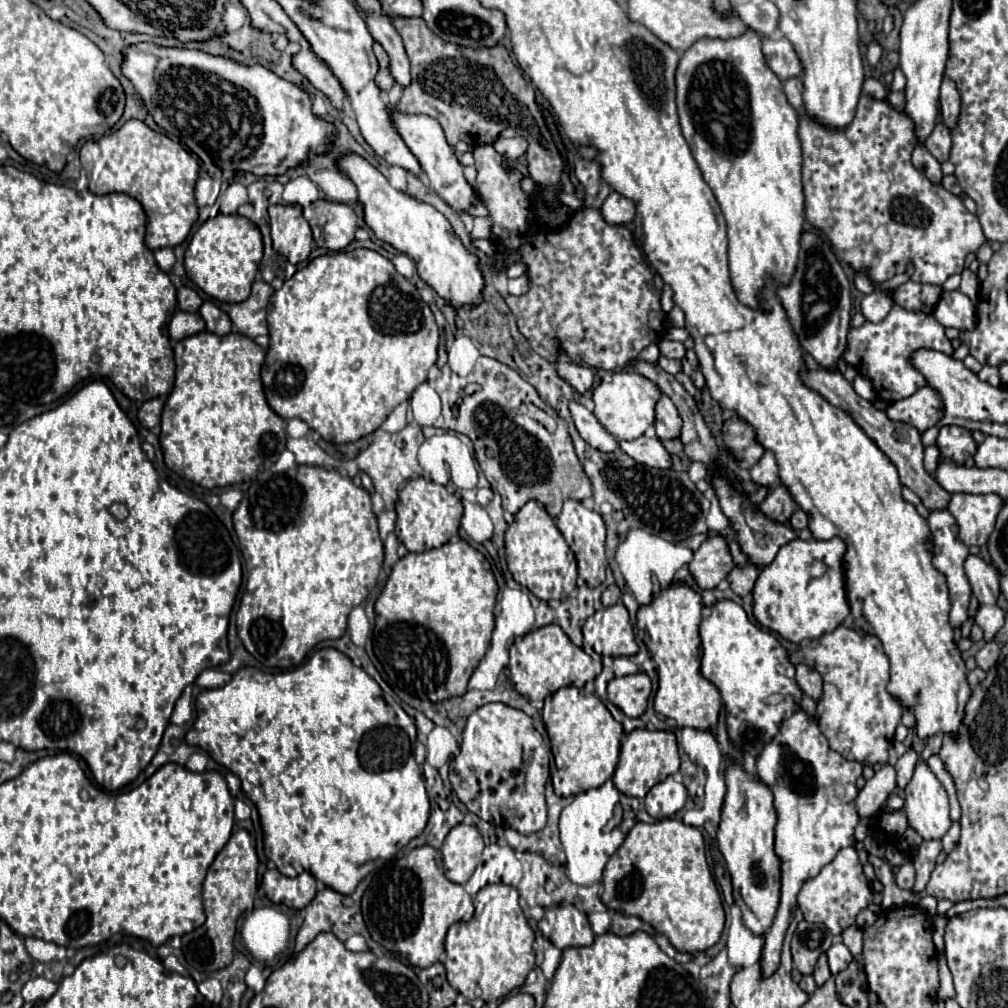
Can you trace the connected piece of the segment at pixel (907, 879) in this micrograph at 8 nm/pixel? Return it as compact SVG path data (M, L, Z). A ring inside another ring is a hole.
M905 862L903 866L899 866L897 872L895 872L895 880L897 880L897 884L901 888L907 888L907 890L913 888L913 882L915 882L915 868L913 868L913 864Z

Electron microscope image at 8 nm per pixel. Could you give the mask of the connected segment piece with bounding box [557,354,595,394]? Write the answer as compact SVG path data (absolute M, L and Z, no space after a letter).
M561 354L557 360L557 372L575 388L577 394L585 394L593 386L593 380L595 380L595 374L589 366L573 364L565 354Z

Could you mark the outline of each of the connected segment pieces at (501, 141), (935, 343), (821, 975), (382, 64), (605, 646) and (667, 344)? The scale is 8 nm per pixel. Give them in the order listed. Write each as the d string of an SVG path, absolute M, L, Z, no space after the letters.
M513 136L513 138L497 138L495 140L495 150L507 158L507 160L517 160L521 154L525 154L527 150L527 140L523 140L521 136Z
M893 306L885 320L873 324L865 322L861 328L851 328L849 336L849 350L845 352L845 362L853 364L859 374L867 376L873 382L877 398L887 402L903 400L915 394L919 388L927 386L925 376L921 376L911 366L911 352L917 348L935 348L945 354L953 354L951 342L945 336L945 328L931 316L923 312L907 312L899 306Z
M825 954L819 956L817 966L815 966L815 970L813 970L813 976L815 976L815 982L817 982L817 984L823 984L823 982L831 976L829 966L827 966L827 956L825 956Z
M379 42L373 44L373 52L375 52L377 62L379 62L379 72L375 76L375 84L381 88L381 92L387 94L395 84L395 80L393 80L393 76L389 72L389 56L387 56L387 52L383 50L383 46Z
M619 602L615 606L596 611L587 619L582 628L584 642L602 657L602 672L595 678L595 693L601 699L607 698L607 684L614 678L612 671L613 660L617 656L633 656L637 654L637 642L630 622L627 608Z
M659 340L659 352L665 358L683 358L685 356L685 346L681 342L673 342L673 340Z

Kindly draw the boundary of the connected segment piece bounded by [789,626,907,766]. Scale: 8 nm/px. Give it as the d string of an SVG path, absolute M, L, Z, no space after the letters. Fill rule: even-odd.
M839 626L817 640L805 640L789 660L815 668L823 678L823 698L817 702L817 722L831 748L847 760L865 764L887 764L889 744L895 728L907 710L893 694L887 692L889 660L877 636Z

